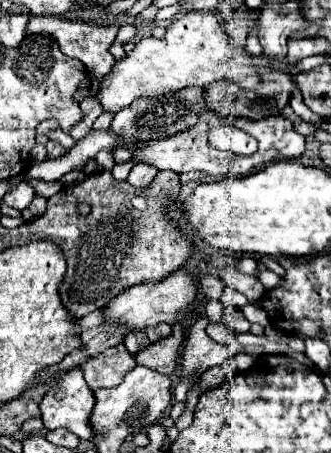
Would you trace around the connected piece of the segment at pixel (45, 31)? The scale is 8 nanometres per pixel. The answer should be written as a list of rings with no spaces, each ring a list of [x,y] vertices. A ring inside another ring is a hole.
[[[31,18],[27,28],[25,28],[25,34],[27,36],[35,36],[35,34],[41,34],[41,36],[51,36],[55,38],[55,42],[59,42],[59,48],[63,48],[63,52],[79,62],[83,62],[87,66],[89,72],[93,72],[93,76],[97,80],[105,78],[111,70],[113,70],[113,54],[109,52],[115,36],[117,36],[117,30],[119,26],[95,26],[95,24],[85,24],[85,22],[71,22],[71,20],[59,20],[59,18]]]

